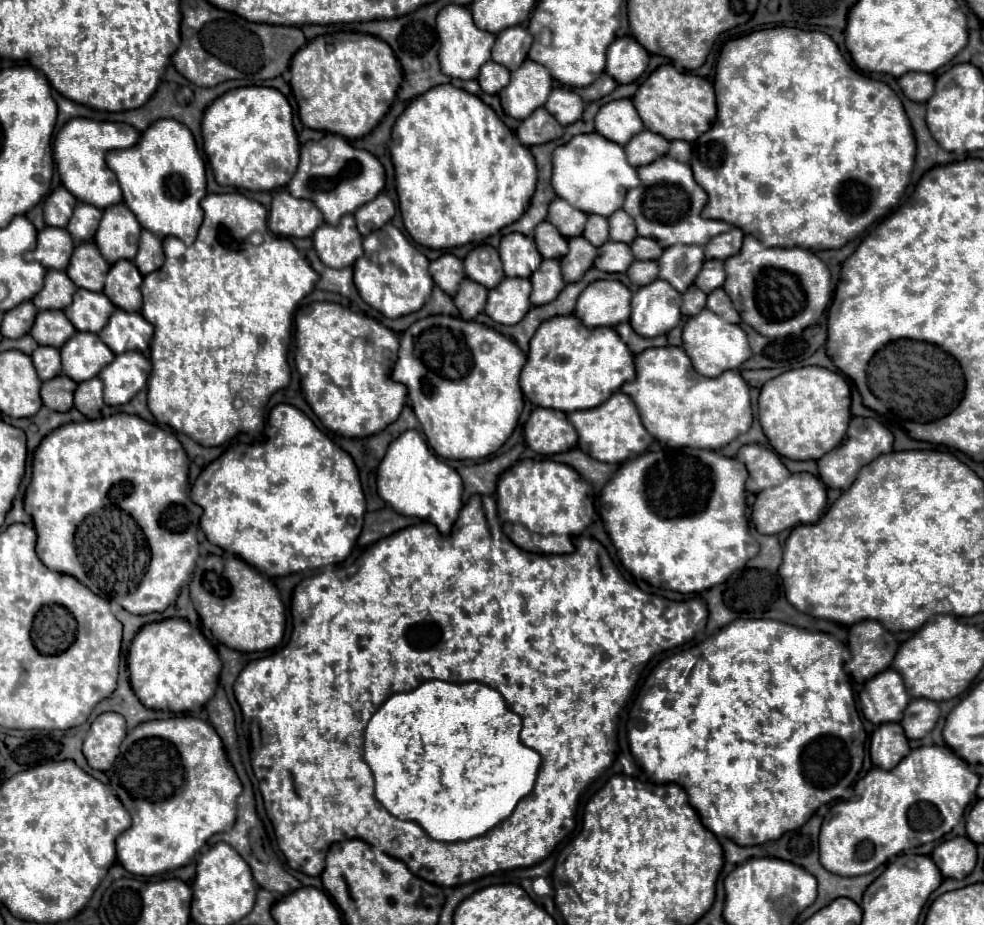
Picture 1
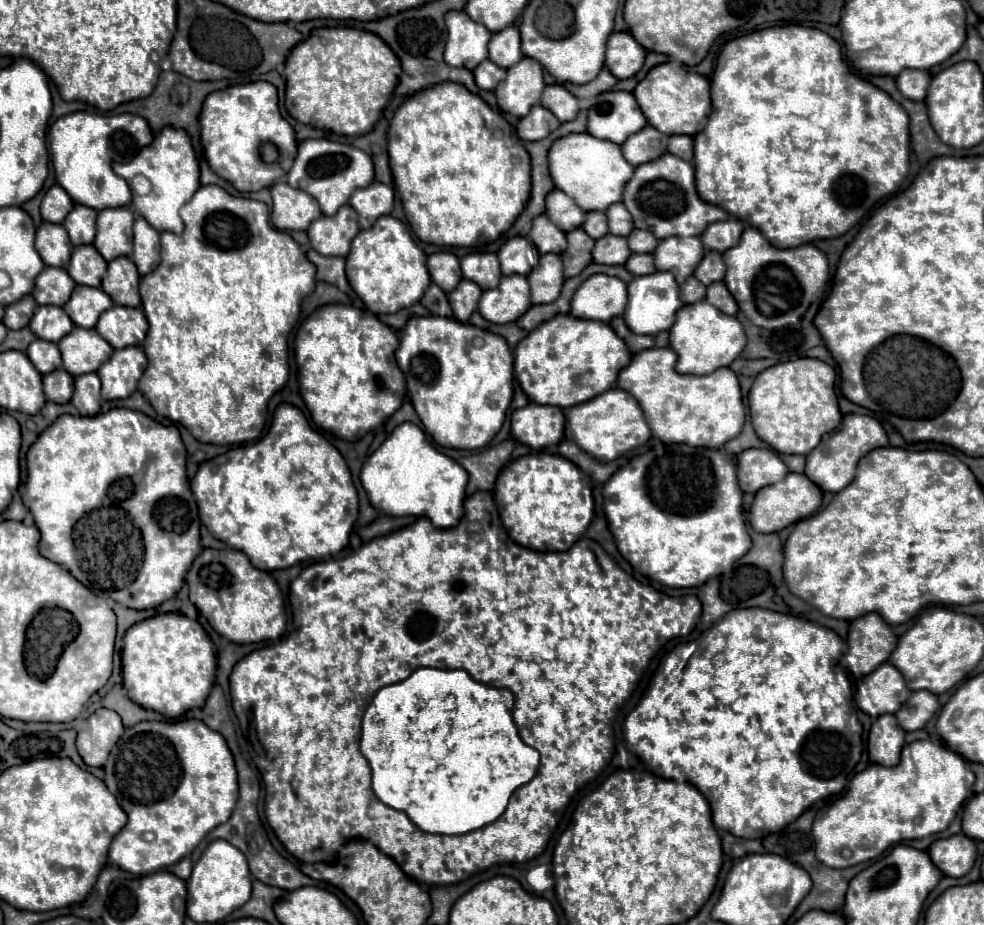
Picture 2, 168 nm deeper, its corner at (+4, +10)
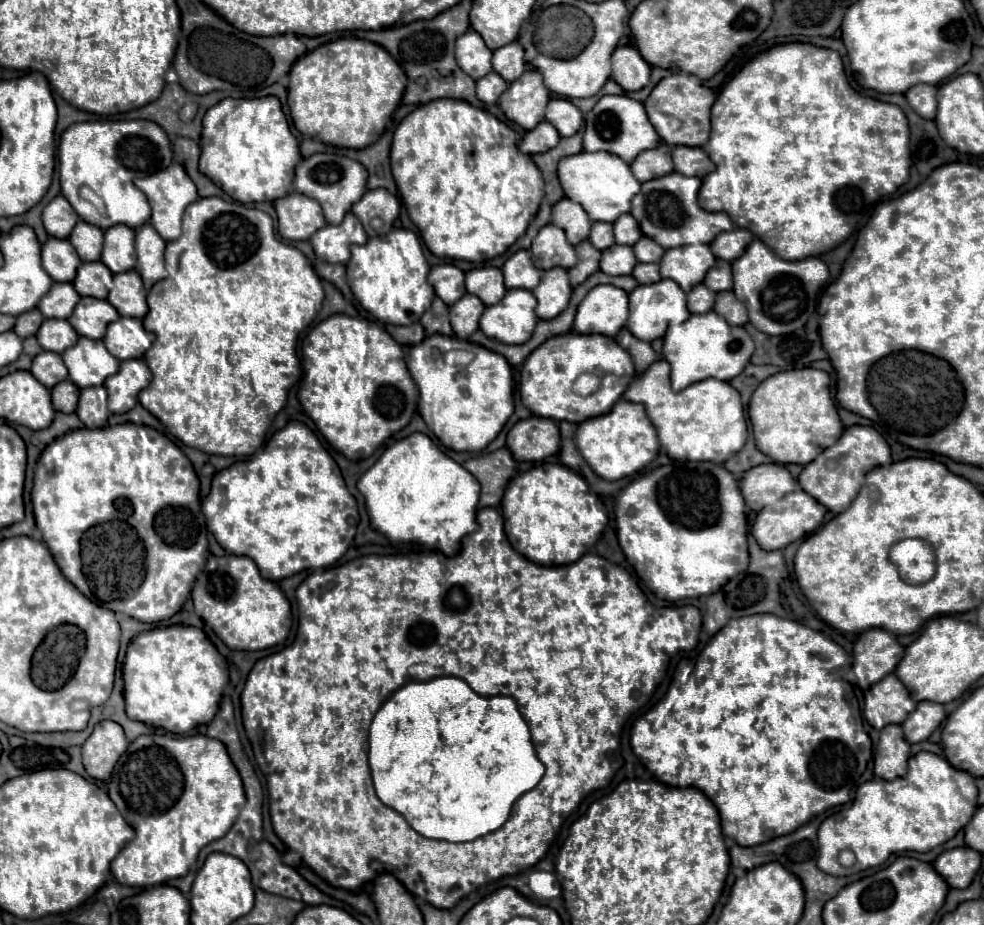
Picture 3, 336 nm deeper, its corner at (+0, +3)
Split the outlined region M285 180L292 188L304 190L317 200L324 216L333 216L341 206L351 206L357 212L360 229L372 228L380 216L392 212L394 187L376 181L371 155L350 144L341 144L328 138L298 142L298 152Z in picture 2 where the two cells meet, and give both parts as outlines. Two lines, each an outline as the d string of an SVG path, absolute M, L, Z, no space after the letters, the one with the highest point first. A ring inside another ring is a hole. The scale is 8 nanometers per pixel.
M311 138L298 142L298 152L285 180L292 188L304 190L317 200L322 215L333 216L338 208L348 205L354 190L376 181L375 165L371 155L356 146L328 138Z
M374 181L364 188L357 188L350 196L348 205L357 212L360 229L372 228L380 216L390 215L394 203L393 186Z

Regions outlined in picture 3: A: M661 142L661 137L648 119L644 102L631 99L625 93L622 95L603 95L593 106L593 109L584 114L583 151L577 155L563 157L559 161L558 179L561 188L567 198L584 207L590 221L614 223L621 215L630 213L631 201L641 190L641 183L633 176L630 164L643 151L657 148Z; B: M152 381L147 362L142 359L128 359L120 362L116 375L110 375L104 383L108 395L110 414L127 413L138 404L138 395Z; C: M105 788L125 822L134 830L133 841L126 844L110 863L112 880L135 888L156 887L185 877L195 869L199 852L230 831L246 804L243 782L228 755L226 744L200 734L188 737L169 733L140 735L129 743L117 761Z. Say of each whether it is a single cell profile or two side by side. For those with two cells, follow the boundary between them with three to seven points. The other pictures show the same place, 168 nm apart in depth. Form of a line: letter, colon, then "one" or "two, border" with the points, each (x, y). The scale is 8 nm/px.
A: two, border (583, 151), (604, 150), (616, 154), (629, 164)
B: one
C: one

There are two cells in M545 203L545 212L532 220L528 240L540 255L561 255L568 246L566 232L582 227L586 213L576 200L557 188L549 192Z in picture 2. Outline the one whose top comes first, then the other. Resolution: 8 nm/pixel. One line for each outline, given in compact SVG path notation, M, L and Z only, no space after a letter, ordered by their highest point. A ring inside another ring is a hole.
M554 188L545 197L546 208L544 214L547 215L553 224L563 232L571 232L575 228L580 228L585 221L585 212L565 192Z
M540 214L532 220L528 240L536 247L540 255L553 253L561 255L567 249L566 233L557 228L547 215Z

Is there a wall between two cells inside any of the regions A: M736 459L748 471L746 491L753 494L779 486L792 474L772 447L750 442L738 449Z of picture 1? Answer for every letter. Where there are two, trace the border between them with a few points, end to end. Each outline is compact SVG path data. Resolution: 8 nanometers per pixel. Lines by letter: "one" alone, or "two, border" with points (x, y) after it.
A: one

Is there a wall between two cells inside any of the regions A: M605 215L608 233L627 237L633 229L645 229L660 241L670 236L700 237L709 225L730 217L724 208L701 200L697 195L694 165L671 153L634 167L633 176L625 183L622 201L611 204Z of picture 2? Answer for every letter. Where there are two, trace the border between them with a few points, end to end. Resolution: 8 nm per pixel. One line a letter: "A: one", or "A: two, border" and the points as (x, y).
A: two, border (622, 200), (632, 218), (634, 228)

